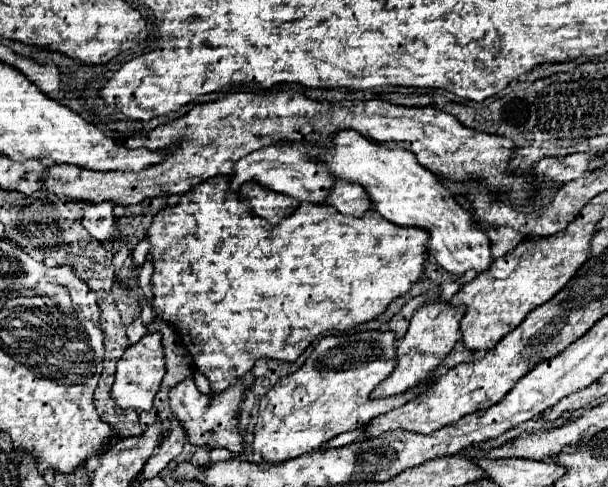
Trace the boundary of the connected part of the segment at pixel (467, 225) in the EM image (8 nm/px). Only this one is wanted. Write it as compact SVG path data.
M342 130L338 132L338 136L334 136L334 146L332 148L322 148L316 144L316 148L320 150L318 156L322 158L322 162L330 168L330 172L342 180L352 180L358 182L366 188L366 192L372 198L374 208L392 224L398 226L406 226L406 228L422 228L430 234L426 248L428 254L448 272L452 274L464 274L468 270L476 270L476 272L484 272L488 270L492 258L490 258L490 240L486 236L486 232L474 228L474 218L468 210L464 210L456 198L450 194L450 190L446 190L440 182L440 178L436 174L432 174L428 168L424 168L416 156L408 150L402 148L386 148L384 144L376 144L372 140L362 138L358 132L350 132L350 130Z

